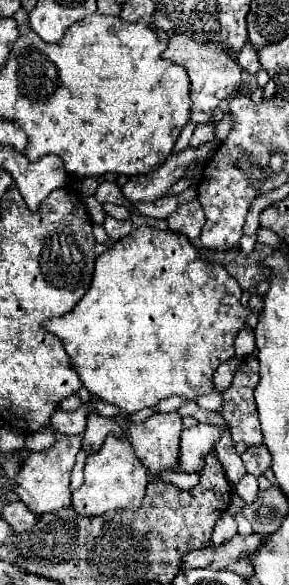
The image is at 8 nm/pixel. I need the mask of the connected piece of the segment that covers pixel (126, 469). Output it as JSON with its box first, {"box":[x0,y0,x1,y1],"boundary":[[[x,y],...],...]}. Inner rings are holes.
{"box":[73,434,149,516],"boundary":[[[109,434],[101,450],[97,454],[87,456],[85,482],[81,488],[73,492],[73,506],[79,514],[85,516],[99,516],[109,510],[121,510],[121,508],[137,510],[141,506],[147,482],[149,482],[149,472],[135,456],[133,446],[127,440],[127,434],[123,436]]]}

